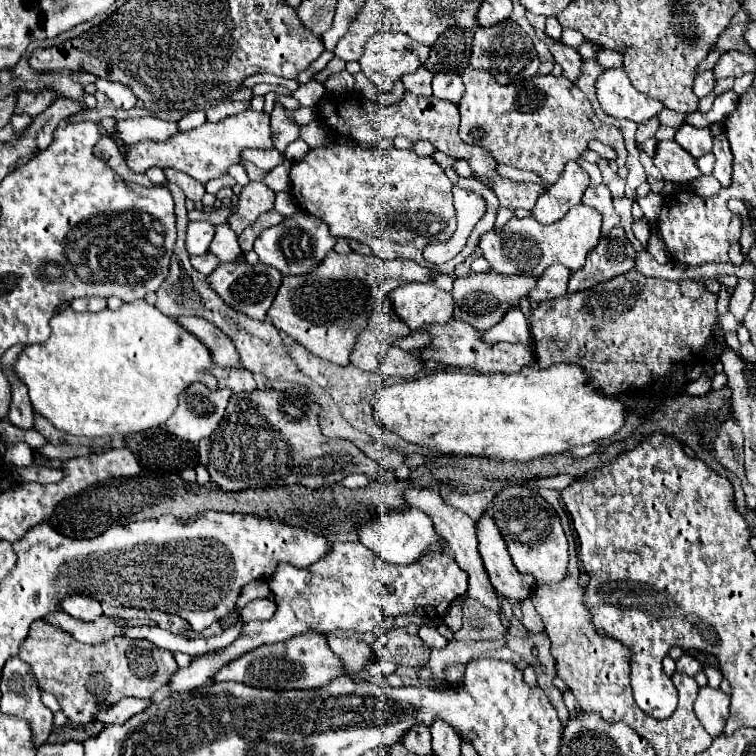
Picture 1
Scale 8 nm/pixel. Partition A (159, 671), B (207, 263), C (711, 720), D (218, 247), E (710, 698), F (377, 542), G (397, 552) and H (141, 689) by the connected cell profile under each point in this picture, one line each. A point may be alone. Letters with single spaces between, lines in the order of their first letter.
A H
B
C E
D
F G

